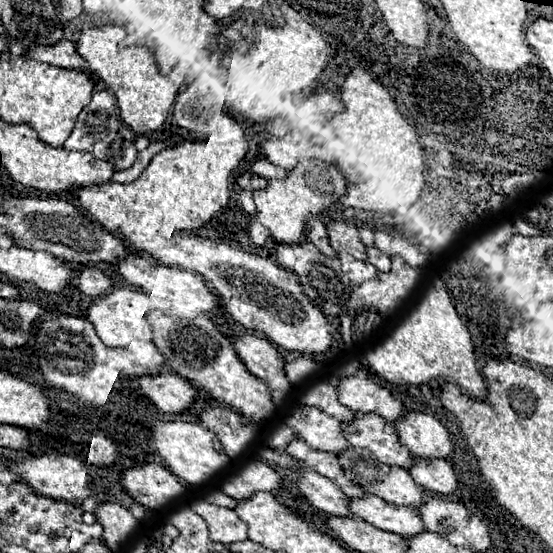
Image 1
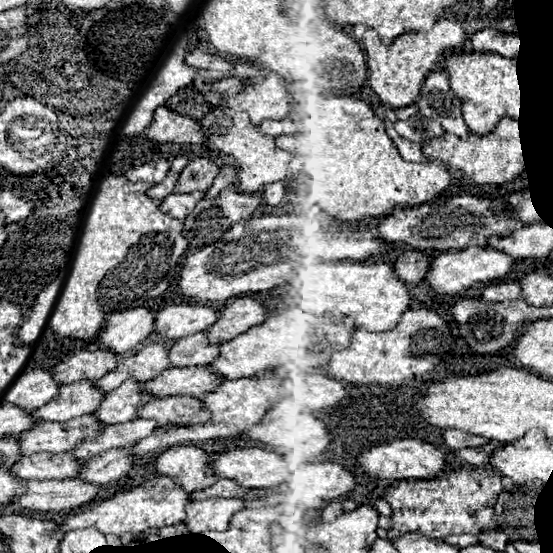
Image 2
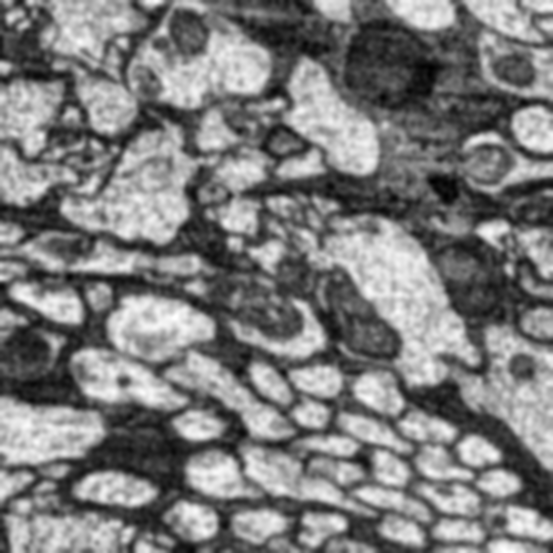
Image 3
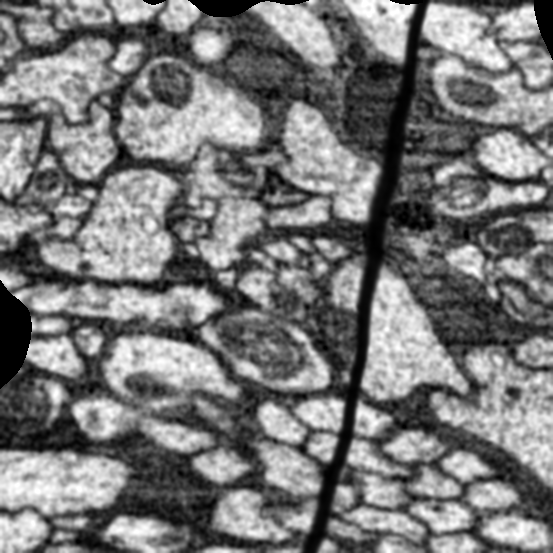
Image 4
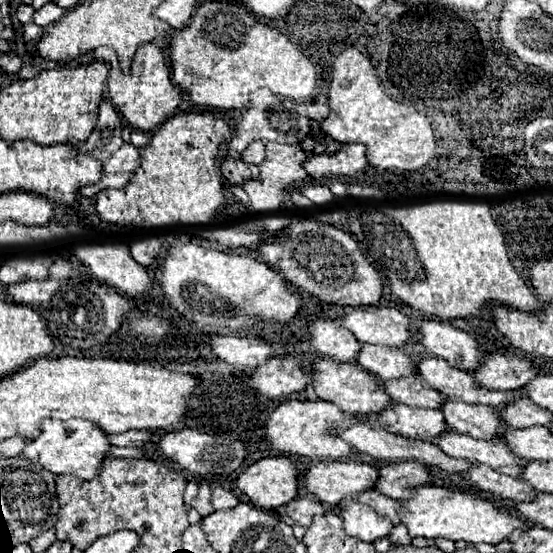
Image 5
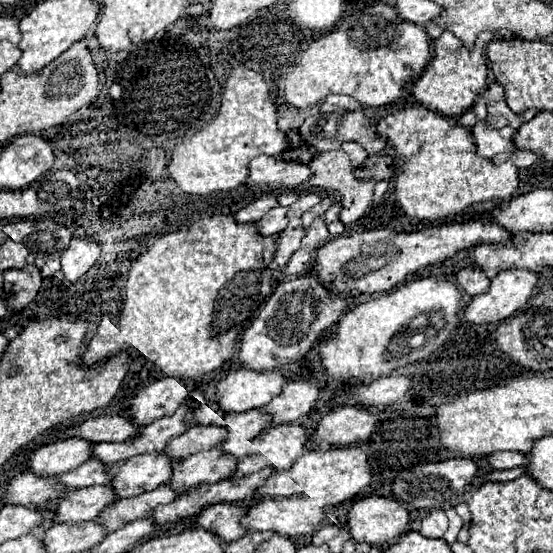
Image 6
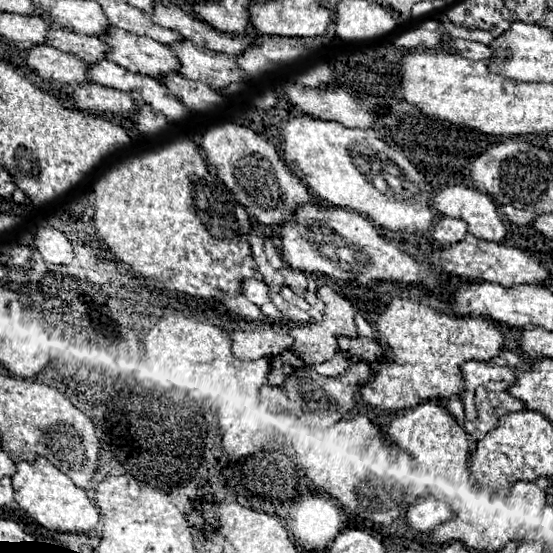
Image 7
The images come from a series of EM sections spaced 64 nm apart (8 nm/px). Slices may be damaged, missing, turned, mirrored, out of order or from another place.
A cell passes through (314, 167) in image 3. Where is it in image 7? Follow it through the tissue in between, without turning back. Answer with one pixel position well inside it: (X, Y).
(249, 343)

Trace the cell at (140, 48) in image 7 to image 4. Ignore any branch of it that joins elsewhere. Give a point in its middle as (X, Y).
(376, 490)

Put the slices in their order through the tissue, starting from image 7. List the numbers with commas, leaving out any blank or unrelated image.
7, 6, 5, 4, 3, 2, 1

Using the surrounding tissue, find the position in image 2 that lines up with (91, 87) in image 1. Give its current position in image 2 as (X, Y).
(451, 69)

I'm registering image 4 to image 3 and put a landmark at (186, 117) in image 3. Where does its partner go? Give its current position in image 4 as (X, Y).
(182, 172)

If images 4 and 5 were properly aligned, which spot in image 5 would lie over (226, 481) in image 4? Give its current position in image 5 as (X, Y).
(269, 392)

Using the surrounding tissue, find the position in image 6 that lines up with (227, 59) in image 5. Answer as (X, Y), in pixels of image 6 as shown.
(365, 61)

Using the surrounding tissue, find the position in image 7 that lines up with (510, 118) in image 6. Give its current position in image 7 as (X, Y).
(491, 400)

